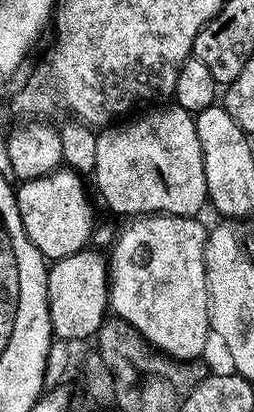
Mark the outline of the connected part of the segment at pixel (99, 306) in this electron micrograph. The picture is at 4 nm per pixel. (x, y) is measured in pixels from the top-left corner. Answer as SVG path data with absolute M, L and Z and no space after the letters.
M92 247L51 262L48 270L48 310L52 332L61 341L75 343L95 338L110 313L108 304L109 262Z

